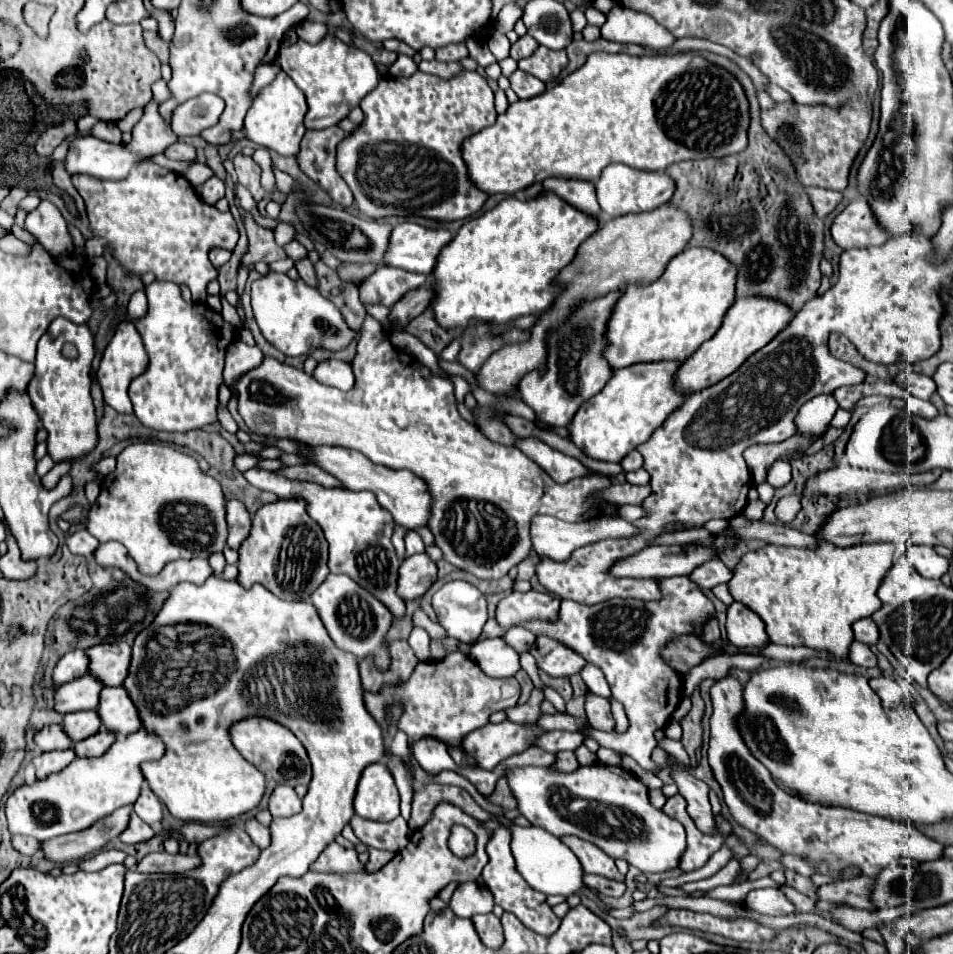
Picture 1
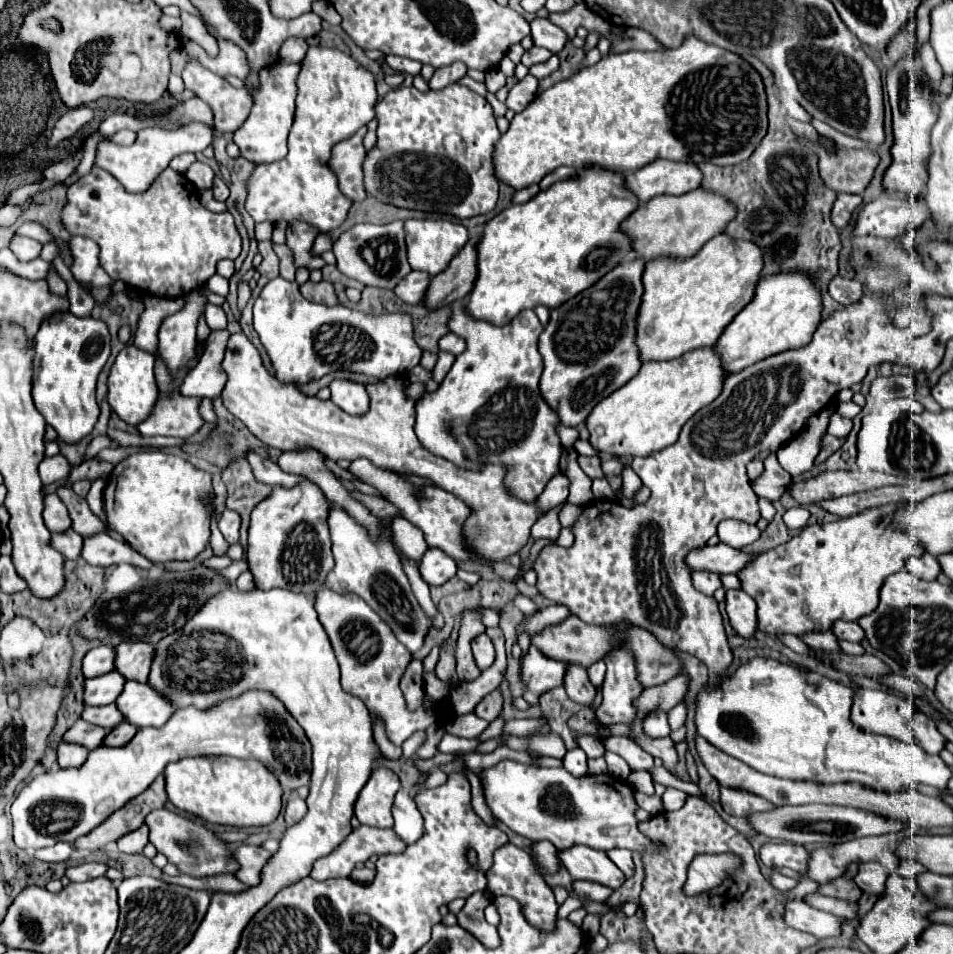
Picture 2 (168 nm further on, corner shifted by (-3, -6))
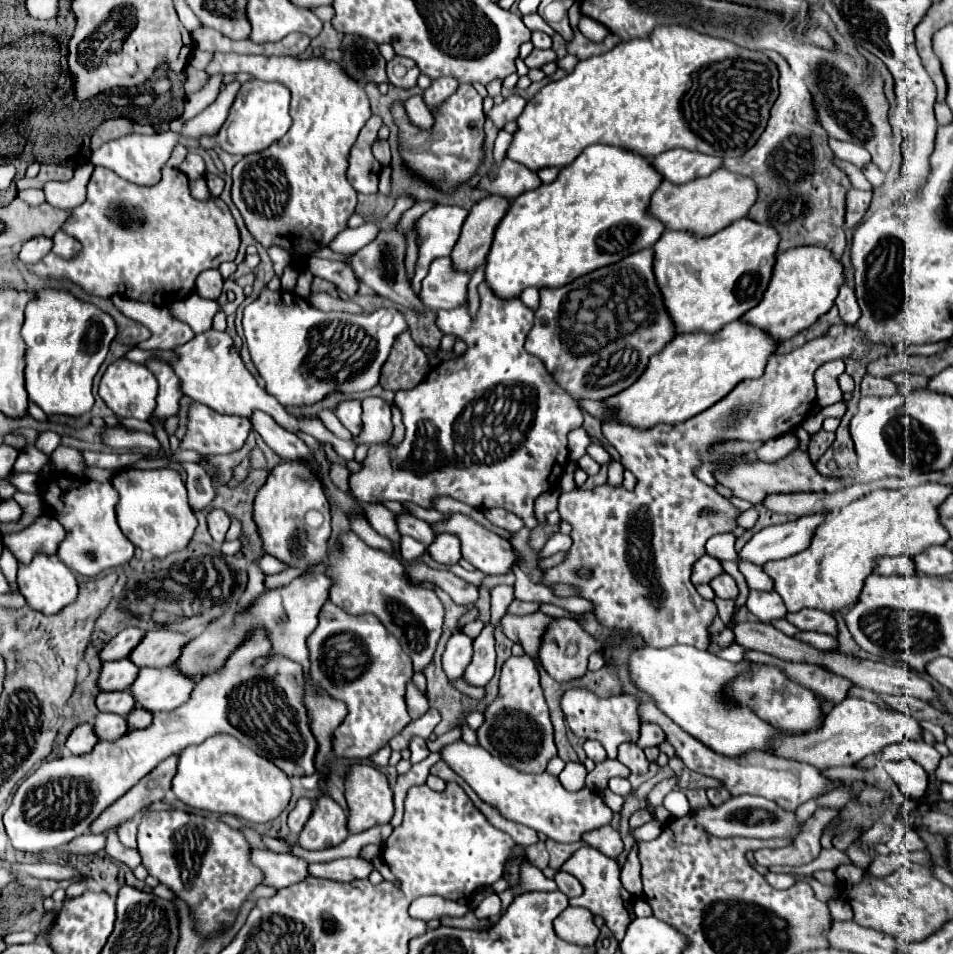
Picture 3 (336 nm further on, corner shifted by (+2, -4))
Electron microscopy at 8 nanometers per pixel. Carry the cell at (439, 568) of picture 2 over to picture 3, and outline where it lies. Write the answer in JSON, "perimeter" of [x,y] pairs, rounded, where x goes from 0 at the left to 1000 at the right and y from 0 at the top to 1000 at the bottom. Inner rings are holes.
{"perimeter":[[[459,561],[454,569],[450,571],[448,580],[454,584],[454,588],[463,592],[477,592],[484,586],[484,575],[482,575],[482,565],[477,561]]]}

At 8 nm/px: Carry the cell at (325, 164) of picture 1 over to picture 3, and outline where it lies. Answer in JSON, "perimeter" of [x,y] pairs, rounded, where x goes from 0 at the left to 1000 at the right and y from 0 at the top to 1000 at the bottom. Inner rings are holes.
{"perimeter":[[[391,121],[385,127],[385,131],[379,135],[379,139],[366,160],[364,186],[375,202],[396,202],[400,173],[396,171],[396,167],[389,160],[389,150],[396,146],[396,137],[400,131],[402,131],[400,125]]]}

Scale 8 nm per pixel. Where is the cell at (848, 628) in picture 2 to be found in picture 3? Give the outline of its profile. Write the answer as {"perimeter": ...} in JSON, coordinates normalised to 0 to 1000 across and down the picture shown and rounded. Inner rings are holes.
{"perimeter":[[[841,638],[838,643],[828,643],[826,651],[838,657],[841,661],[859,661],[878,666],[878,651],[874,649],[874,645],[859,638]]]}

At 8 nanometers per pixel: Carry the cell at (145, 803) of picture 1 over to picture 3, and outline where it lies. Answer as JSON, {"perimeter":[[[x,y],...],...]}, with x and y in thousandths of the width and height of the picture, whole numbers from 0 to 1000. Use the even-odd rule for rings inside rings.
{"perimeter":[[[152,850],[146,865],[146,894],[150,898],[150,907],[156,911],[156,917],[165,919],[169,926],[179,930],[192,944],[198,947],[198,951],[205,953],[205,961],[209,965],[207,974],[213,980],[228,978],[236,970],[247,965],[249,953],[259,942],[259,938],[274,926],[274,913],[263,907],[261,903],[261,884],[257,877],[238,867],[232,861],[221,861],[213,854],[200,854],[194,850]]]}

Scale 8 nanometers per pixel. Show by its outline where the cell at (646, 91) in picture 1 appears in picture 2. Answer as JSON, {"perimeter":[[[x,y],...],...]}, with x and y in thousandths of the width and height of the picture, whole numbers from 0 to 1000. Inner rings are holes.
{"perimeter":[[[720,37],[718,45],[711,51],[640,56],[640,58],[634,58],[625,68],[615,70],[615,72],[602,77],[598,83],[588,85],[588,87],[579,89],[577,93],[565,97],[560,102],[560,106],[548,118],[539,121],[539,125],[535,127],[535,135],[527,142],[527,146],[523,148],[520,158],[518,158],[520,186],[525,190],[531,190],[537,198],[548,198],[558,192],[567,192],[571,183],[575,183],[577,179],[581,179],[588,173],[613,177],[615,173],[623,171],[625,175],[648,179],[648,181],[663,181],[690,165],[707,167],[707,169],[728,169],[728,171],[739,171],[743,167],[743,169],[749,169],[751,173],[774,173],[774,171],[783,169],[791,160],[791,154],[795,154],[797,148],[802,146],[802,142],[806,137],[804,118],[806,118],[806,106],[804,106],[804,93],[802,93],[797,77],[785,64],[781,64],[776,58],[770,58],[766,53],[764,53],[764,66],[762,66],[762,53],[758,49],[751,49],[747,45],[739,45],[737,41],[730,41],[728,37]]]}

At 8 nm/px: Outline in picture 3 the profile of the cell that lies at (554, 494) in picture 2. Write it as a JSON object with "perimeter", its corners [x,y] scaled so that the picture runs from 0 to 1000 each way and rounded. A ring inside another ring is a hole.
{"perimeter":[[[527,532],[510,534],[508,539],[517,550],[537,559],[544,558],[550,552],[550,548],[545,542]]]}

